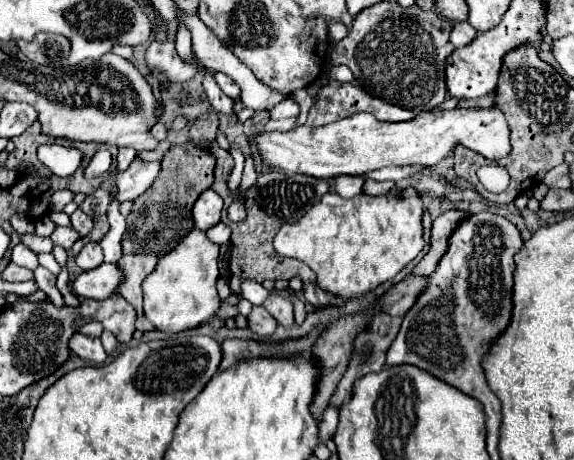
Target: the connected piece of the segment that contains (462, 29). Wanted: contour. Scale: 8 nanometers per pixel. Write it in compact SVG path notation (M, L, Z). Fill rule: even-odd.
M457 23L451 31L451 43L455 47L465 47L475 35L477 35L477 31L469 23Z

